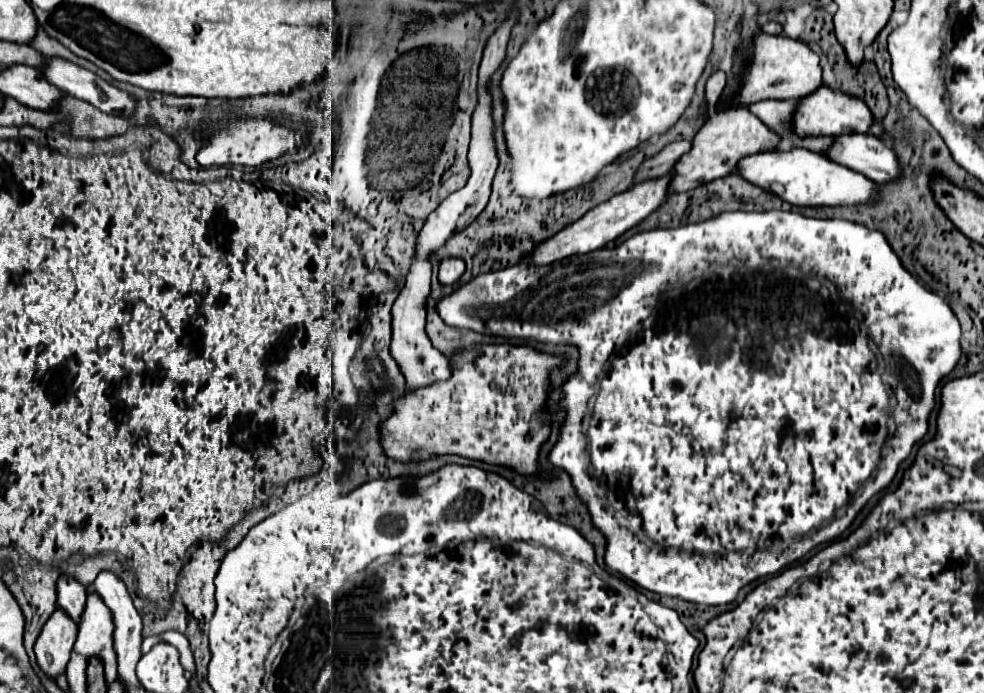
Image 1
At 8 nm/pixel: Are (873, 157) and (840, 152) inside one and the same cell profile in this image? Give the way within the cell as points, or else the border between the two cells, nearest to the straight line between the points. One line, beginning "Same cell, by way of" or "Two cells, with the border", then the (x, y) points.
Same cell, by way of (857, 154)

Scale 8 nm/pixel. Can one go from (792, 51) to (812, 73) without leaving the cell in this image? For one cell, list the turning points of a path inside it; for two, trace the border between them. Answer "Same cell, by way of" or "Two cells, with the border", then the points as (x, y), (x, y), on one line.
Same cell, by way of (800, 66)

